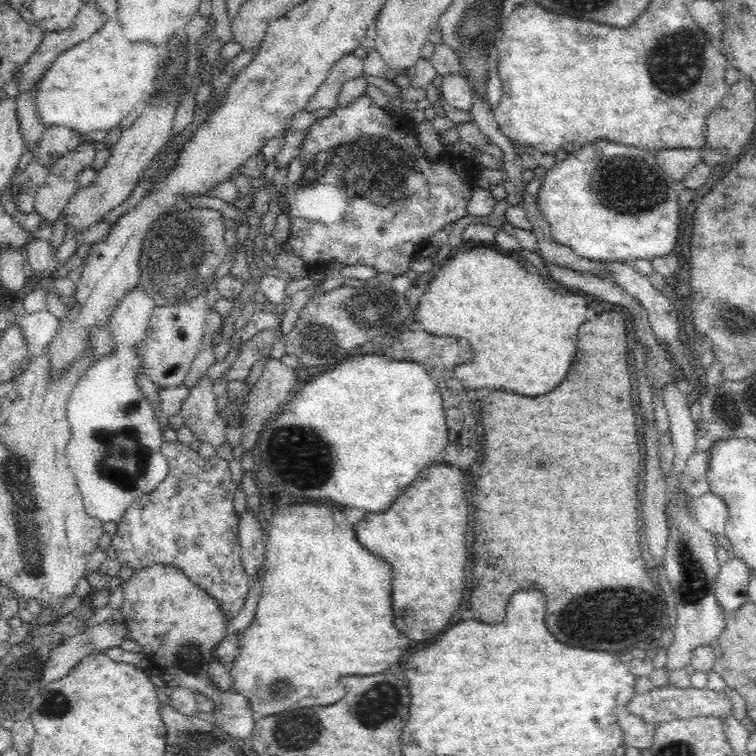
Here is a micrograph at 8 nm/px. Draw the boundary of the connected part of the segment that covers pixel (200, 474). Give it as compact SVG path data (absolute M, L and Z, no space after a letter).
M163 441L159 449L166 459L167 473L150 492L129 502L128 506L122 511L117 523L117 532L113 536L111 545L106 550L108 558L118 561L122 567L130 566L134 570L137 568L146 568L146 566L152 566L152 564L172 564L177 568L182 568L184 573L193 582L200 581L200 583L204 583L204 587L208 588L208 591L212 592L212 595L216 596L216 599L224 604L225 610L231 616L236 617L245 604L249 589L249 580L248 576L242 571L242 565L240 565L239 519L236 517L232 506L236 490L235 486L231 483L228 462L222 462L215 456L209 460L203 460L198 456L197 452L190 450L178 441Z

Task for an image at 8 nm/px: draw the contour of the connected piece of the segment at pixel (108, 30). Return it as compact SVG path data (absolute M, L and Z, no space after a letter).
M116 17L104 19L102 24L88 37L62 52L46 72L39 85L39 108L45 125L56 124L76 128L87 139L91 131L110 131L128 116L128 112L139 107L140 102L159 76L160 46L148 39L132 40L126 37L122 21Z

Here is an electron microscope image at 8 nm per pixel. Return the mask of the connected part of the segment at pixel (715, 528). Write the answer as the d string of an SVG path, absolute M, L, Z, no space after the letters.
M710 491L700 496L694 506L696 518L702 527L716 535L725 533L729 510L723 498Z

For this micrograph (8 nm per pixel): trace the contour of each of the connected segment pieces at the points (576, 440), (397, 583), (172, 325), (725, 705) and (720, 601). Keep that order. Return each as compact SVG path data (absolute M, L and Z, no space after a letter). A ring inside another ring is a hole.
M619 307L615 311L603 311L597 314L596 320L588 320L582 324L580 328L580 356L576 356L574 360L574 368L570 370L570 374L566 376L566 380L560 384L560 388L556 388L554 392L548 392L544 396L534 396L534 398L526 398L526 396L520 396L520 394L512 394L512 392L506 392L506 390L494 390L488 398L486 398L486 404L482 406L482 426L484 426L484 460L480 462L480 466L476 468L476 476L474 476L474 484L472 484L472 504L478 504L474 508L474 546L472 546L472 566L474 570L474 588L472 588L472 598L470 598L470 608L474 610L474 618L476 620L482 620L482 622L502 622L504 616L506 616L506 604L508 600L511 600L510 596L514 596L518 590L526 590L526 588L538 588L538 590L544 590L546 596L548 596L548 610L546 610L546 622L548 622L548 628L550 632L564 644L572 644L572 646L582 646L582 648L590 648L590 650L622 650L634 642L644 641L644 638L652 632L652 628L658 624L658 608L662 606L658 600L658 590L644 590L648 584L650 584L650 578L648 578L649 570L644 570L644 560L642 560L642 552L640 552L640 538L642 528L640 526L640 504L638 504L638 478L640 478L640 440L638 440L638 418L636 418L636 412L634 412L634 400L632 400L632 382L630 379L630 372L628 372L628 360L626 359L628 348L626 347L626 314L621 311ZM598 590L632 590L632 594L588 594L588 592L598 592Z
M432 464L414 480L412 486L384 514L368 514L355 526L359 542L373 554L386 556L394 566L394 604L396 626L412 642L426 642L446 630L464 598L466 568L466 522L468 504L464 500L464 474L448 464Z
M205 293L192 298L187 305L155 305L140 340L132 344L131 352L137 358L141 371L159 389L182 386L194 358L200 352L207 312Z
M671 685L662 686L660 688L652 688L643 694L635 694L634 698L627 704L627 714L642 719L648 724L655 727L674 722L674 720L692 720L692 718L715 718L720 722L728 720L737 706L732 702L724 691L710 689L707 686L702 689L688 688L682 690L672 687Z
M731 554L730 560L728 560L728 562L724 564L718 572L715 584L715 598L716 605L720 607L722 614L726 615L732 613L740 608L742 604L749 602L747 590L748 572L750 572L750 570L746 569L746 565L744 565L742 561L734 558L733 554Z

